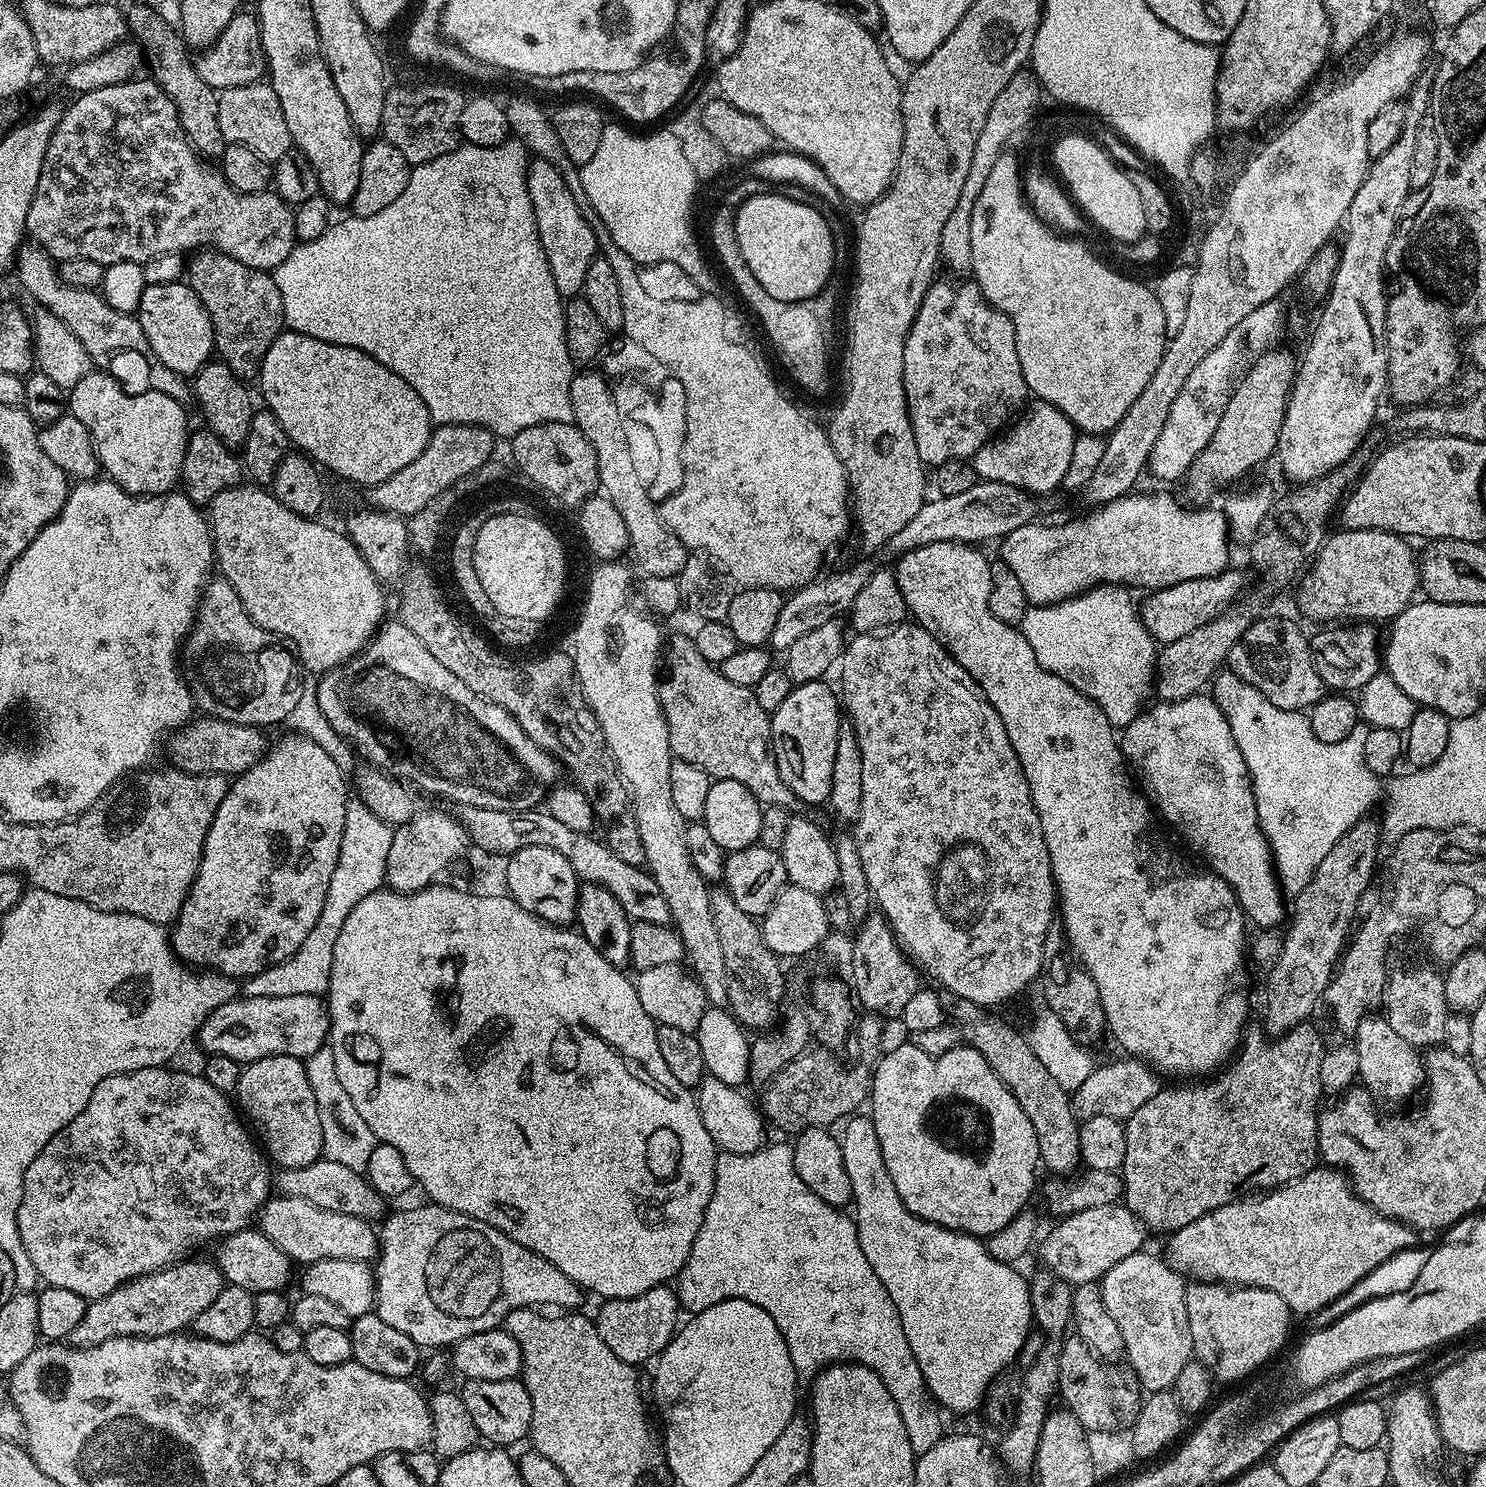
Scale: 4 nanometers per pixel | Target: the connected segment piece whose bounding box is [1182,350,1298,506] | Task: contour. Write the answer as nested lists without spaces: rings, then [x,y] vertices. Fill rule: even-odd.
[[[1269,350],[1257,355],[1253,359],[1256,361],[1247,365],[1248,373],[1246,368],[1239,377],[1232,389],[1232,397],[1226,402],[1226,410],[1222,410],[1222,418],[1218,418],[1218,430],[1214,430],[1214,438],[1202,450],[1202,454],[1194,458],[1182,481],[1185,501],[1196,506],[1207,505],[1211,501],[1208,499],[1219,488],[1226,487],[1251,468],[1258,467],[1263,460],[1273,459],[1278,434],[1282,430],[1284,407],[1288,404],[1288,393],[1292,391],[1298,367],[1295,355],[1287,356],[1280,351]]]

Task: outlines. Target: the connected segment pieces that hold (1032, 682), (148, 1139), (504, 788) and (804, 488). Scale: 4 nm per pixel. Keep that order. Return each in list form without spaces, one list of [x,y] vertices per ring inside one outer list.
[[[938,541],[932,542],[926,546],[918,546],[917,549],[912,549],[909,552],[902,553],[894,564],[894,571],[896,574],[896,581],[898,582],[898,590],[902,590],[902,598],[906,602],[911,619],[915,623],[919,624],[921,628],[926,629],[931,636],[936,639],[939,644],[953,656],[955,660],[961,664],[964,669],[970,674],[970,678],[974,678],[974,682],[982,690],[982,694],[986,694],[986,698],[990,702],[990,706],[994,706],[994,710],[998,714],[998,718],[1002,718],[1002,726],[1006,726],[1006,738],[1010,738],[1010,746],[1014,746],[1014,750],[1018,754],[1020,759],[1020,765],[1022,770],[1026,774],[1026,782],[1030,786],[1030,794],[1032,795],[1032,801],[1034,806],[1038,810],[1038,818],[1042,822],[1042,834],[1044,835],[1044,841],[1046,842],[1046,850],[1050,854],[1050,866],[1052,867],[1052,882],[1056,885],[1056,895],[1058,897],[1058,916],[1064,919],[1062,923],[1062,931],[1068,938],[1068,946],[1072,949],[1075,957],[1079,960],[1080,965],[1088,971],[1090,978],[1094,978],[1094,982],[1098,986],[1098,994],[1100,995],[1100,1001],[1102,1002],[1102,1010],[1104,1011],[1104,1022],[1107,1031],[1112,1032],[1112,1036],[1125,1048],[1127,1055],[1132,1058],[1139,1058],[1144,1061],[1145,1064],[1156,1069],[1157,1073],[1165,1074],[1169,1072],[1172,1076],[1180,1076],[1176,1078],[1204,1078],[1209,1074],[1215,1073],[1217,1069],[1221,1067],[1237,1051],[1238,1045],[1242,1040],[1242,1033],[1245,1031],[1246,1023],[1244,1019],[1248,1016],[1248,992],[1243,988],[1244,984],[1244,952],[1246,956],[1246,949],[1250,944],[1250,936],[1244,933],[1244,924],[1246,925],[1246,917],[1243,908],[1240,903],[1236,901],[1236,895],[1234,890],[1228,883],[1225,882],[1222,877],[1216,875],[1211,870],[1203,870],[1199,872],[1196,868],[1191,868],[1178,853],[1172,848],[1167,848],[1162,841],[1156,837],[1156,820],[1158,824],[1158,816],[1154,811],[1153,805],[1150,803],[1149,797],[1145,795],[1143,791],[1137,790],[1135,792],[1132,789],[1133,777],[1130,775],[1129,769],[1126,767],[1126,761],[1121,745],[1118,743],[1112,735],[1114,735],[1114,729],[1110,721],[1106,718],[1106,714],[1095,704],[1089,696],[1083,696],[1082,693],[1074,686],[1070,686],[1070,682],[1066,682],[1062,678],[1058,678],[1058,674],[1054,674],[1050,670],[1046,670],[1041,666],[1034,658],[1034,650],[1030,650],[1030,642],[1026,642],[1024,633],[1020,631],[1019,627],[1007,624],[1006,622],[998,622],[998,618],[994,618],[994,614],[990,614],[990,574],[992,573],[992,564],[990,560],[987,560],[979,547],[973,546],[971,543],[956,543],[952,541]]]
[[[168,1066],[147,1068],[130,1072],[127,1076],[108,1076],[98,1082],[82,1114],[78,1114],[78,1118],[58,1130],[58,1134],[54,1134],[50,1142],[42,1146],[38,1158],[30,1162],[24,1175],[22,1202],[18,1206],[18,1232],[22,1234],[22,1244],[26,1246],[26,1254],[30,1254],[30,1262],[34,1262],[34,1268],[47,1287],[70,1290],[89,1302],[102,1298],[118,1286],[129,1284],[131,1280],[162,1270],[170,1264],[180,1263],[191,1257],[195,1253],[192,1251],[203,1244],[211,1245],[249,1227],[264,1203],[273,1195],[274,1172],[273,1169],[268,1169],[269,1157],[238,1115],[233,1101],[225,1093],[214,1090],[214,1086],[206,1082],[203,1074],[196,1073],[195,1076],[192,1072],[171,1072],[170,1069]]]
[[[399,622],[387,624],[385,623],[364,645],[362,651],[351,656],[345,664],[339,664],[338,667],[323,673],[317,679],[318,703],[334,730],[342,739],[347,740],[357,753],[364,752],[365,758],[368,759],[367,763],[371,767],[379,768],[380,771],[387,772],[389,776],[395,776],[401,782],[407,782],[413,789],[421,788],[422,791],[429,792],[432,796],[453,800],[456,806],[489,808],[490,810],[523,814],[543,805],[546,793],[557,783],[556,775],[562,772],[559,759],[553,753],[547,752],[545,748],[538,747],[526,734],[526,730],[522,730],[522,726],[518,726],[516,719],[502,706],[474,694],[474,690],[470,690],[466,682],[454,678],[454,674],[450,674],[450,670],[446,670],[446,666],[442,666],[442,662],[438,662],[438,658],[434,658],[434,654],[430,654],[430,650],[426,650],[426,646],[422,646],[422,642],[418,642],[418,638],[414,638],[414,634],[410,634],[410,630],[406,630],[404,624]]]
[[[704,294],[701,300],[678,300],[668,298],[668,324],[666,330],[662,328],[660,334],[660,352],[658,362],[662,362],[671,375],[682,382],[688,392],[688,472],[681,476],[677,490],[673,496],[668,496],[664,501],[659,501],[660,517],[664,525],[679,538],[689,550],[700,554],[707,554],[717,565],[721,564],[734,579],[740,588],[774,588],[781,594],[791,593],[797,588],[809,584],[821,575],[820,567],[824,564],[828,552],[832,552],[844,539],[854,524],[854,517],[850,511],[850,493],[848,491],[848,475],[830,442],[828,433],[823,423],[811,420],[796,404],[791,404],[780,393],[780,388],[768,377],[768,372],[759,364],[757,353],[748,356],[747,350],[740,351],[725,339],[729,332],[729,325],[724,325],[724,308],[712,297]]]

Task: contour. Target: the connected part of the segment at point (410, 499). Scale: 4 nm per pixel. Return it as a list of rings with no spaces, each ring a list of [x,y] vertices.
[[[442,424],[433,427],[426,450],[422,450],[422,454],[418,454],[418,458],[414,458],[410,466],[402,466],[398,474],[390,474],[386,482],[371,485],[371,507],[382,512],[393,512],[401,518],[418,514],[422,506],[427,506],[434,498],[438,498],[442,490],[454,486],[458,478],[478,470],[478,466],[493,459],[495,452],[492,451],[495,450],[496,444],[498,440],[492,435],[492,431],[479,428],[476,424]]]

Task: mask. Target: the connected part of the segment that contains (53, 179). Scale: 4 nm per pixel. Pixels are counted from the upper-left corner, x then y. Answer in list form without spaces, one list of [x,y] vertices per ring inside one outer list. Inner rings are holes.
[[[131,78],[123,81],[120,84],[106,86],[105,88],[99,88],[93,92],[82,92],[75,97],[72,105],[67,105],[64,108],[64,116],[58,122],[58,126],[52,131],[52,137],[50,138],[50,146],[46,150],[46,158],[42,162],[42,174],[38,178],[38,190],[34,194],[34,202],[30,202],[30,214],[26,214],[26,232],[30,237],[31,243],[37,244],[42,250],[46,250],[46,254],[52,257],[53,260],[59,262],[61,260],[69,260],[70,258],[90,258],[90,262],[98,262],[105,266],[109,264],[117,264],[123,260],[133,260],[135,264],[143,265],[145,261],[151,259],[152,256],[157,256],[158,254],[166,254],[167,252],[178,252],[181,254],[187,253],[187,248],[192,248],[191,250],[199,249],[201,246],[211,246],[215,251],[226,254],[230,258],[234,258],[238,262],[242,262],[246,266],[251,268],[262,268],[265,270],[275,270],[282,262],[286,262],[286,258],[292,253],[292,249],[296,247],[298,241],[296,239],[296,231],[294,230],[294,208],[293,205],[287,204],[283,198],[281,198],[278,193],[274,190],[269,190],[267,192],[236,192],[232,187],[226,182],[226,178],[222,175],[215,167],[212,168],[207,159],[201,157],[200,153],[192,147],[192,144],[187,138],[184,137],[184,131],[182,126],[178,122],[178,116],[176,114],[176,107],[168,95],[160,89],[159,84],[156,83],[155,79],[147,78],[148,80],[137,80],[137,78]]]

